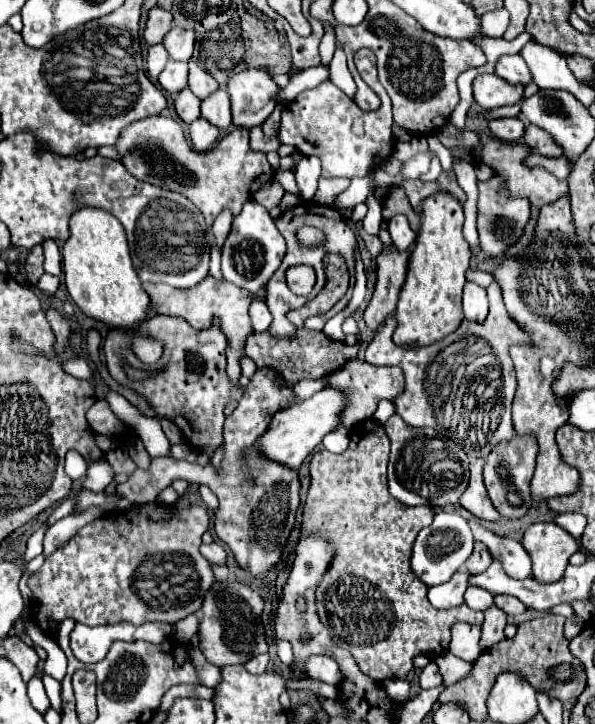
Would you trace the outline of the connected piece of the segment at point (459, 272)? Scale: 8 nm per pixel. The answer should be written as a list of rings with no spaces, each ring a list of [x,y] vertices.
[[[438,192],[424,200],[422,204],[422,228],[414,242],[414,250],[408,262],[406,282],[400,290],[398,308],[394,318],[398,322],[392,340],[398,346],[416,346],[416,344],[434,344],[444,336],[452,334],[458,324],[464,320],[462,312],[462,288],[464,272],[468,270],[468,242],[462,234],[464,210],[454,196],[448,192]]]

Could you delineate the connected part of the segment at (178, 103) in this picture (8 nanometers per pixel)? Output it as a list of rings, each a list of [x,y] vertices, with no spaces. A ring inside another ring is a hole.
[[[184,88],[176,98],[174,98],[174,108],[176,108],[176,114],[180,116],[180,120],[184,124],[190,124],[194,122],[196,118],[200,118],[200,100],[188,90]]]

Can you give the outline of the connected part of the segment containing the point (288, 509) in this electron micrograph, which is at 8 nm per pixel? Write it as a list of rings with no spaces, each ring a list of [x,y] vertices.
[[[272,368],[256,370],[244,398],[226,418],[224,456],[220,470],[216,470],[212,464],[196,470],[194,464],[182,460],[154,458],[148,470],[136,468],[128,482],[116,486],[118,498],[126,498],[132,504],[148,504],[154,502],[158,494],[176,478],[206,484],[220,502],[220,510],[216,514],[216,536],[230,546],[238,566],[248,570],[256,580],[264,580],[266,574],[280,562],[282,550],[290,538],[290,532],[294,530],[296,510],[300,506],[298,472],[270,460],[258,448],[258,438],[268,430],[272,416],[280,410],[282,404],[292,404],[292,400],[296,400],[294,392],[288,392],[288,388],[278,388],[274,378],[276,372],[272,372]]]

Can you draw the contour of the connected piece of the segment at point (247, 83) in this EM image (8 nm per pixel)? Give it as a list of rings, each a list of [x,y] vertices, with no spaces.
[[[244,70],[228,82],[232,100],[232,122],[236,128],[260,126],[274,110],[278,86],[264,70]]]

